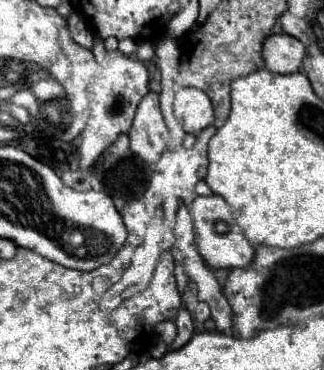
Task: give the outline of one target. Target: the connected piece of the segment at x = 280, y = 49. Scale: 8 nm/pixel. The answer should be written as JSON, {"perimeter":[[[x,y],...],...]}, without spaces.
{"perimeter":[[[271,33],[263,41],[263,57],[271,71],[293,73],[303,65],[305,45],[289,33]]]}

